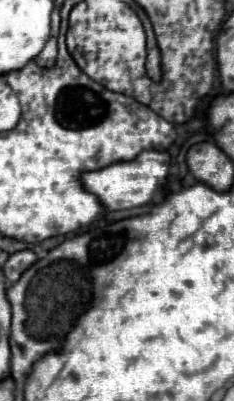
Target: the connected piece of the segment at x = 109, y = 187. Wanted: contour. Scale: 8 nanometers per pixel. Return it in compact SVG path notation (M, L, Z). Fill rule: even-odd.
M142 151L130 163L114 163L106 169L84 173L82 183L90 193L98 195L98 199L108 211L118 211L152 203L156 193L164 191L168 175L170 175L170 155L166 151Z

